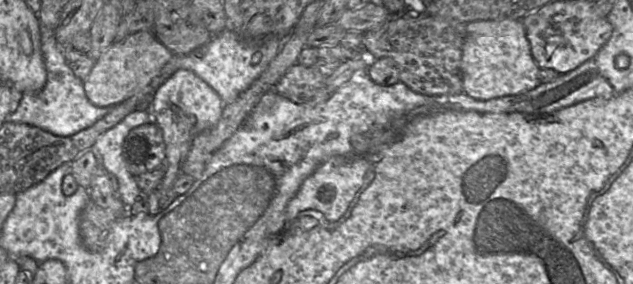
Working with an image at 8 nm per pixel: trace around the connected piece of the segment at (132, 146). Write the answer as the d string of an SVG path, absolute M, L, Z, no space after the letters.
M149 122L132 129L123 143L123 157L133 176L164 168L166 146L159 126Z

